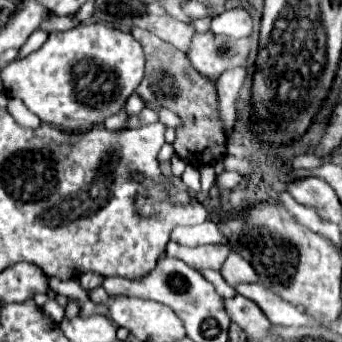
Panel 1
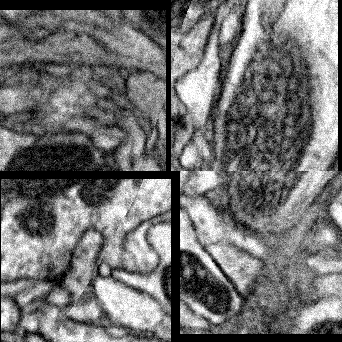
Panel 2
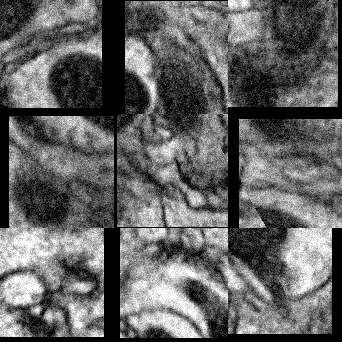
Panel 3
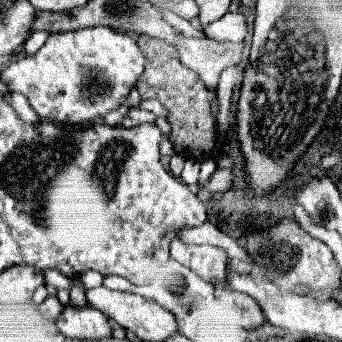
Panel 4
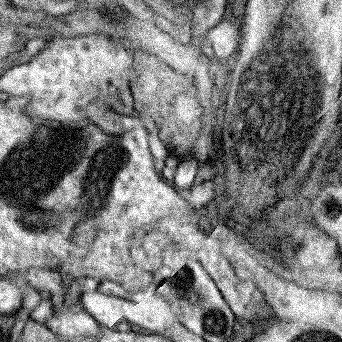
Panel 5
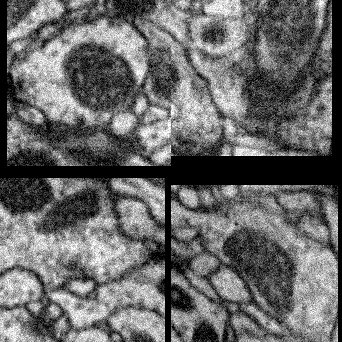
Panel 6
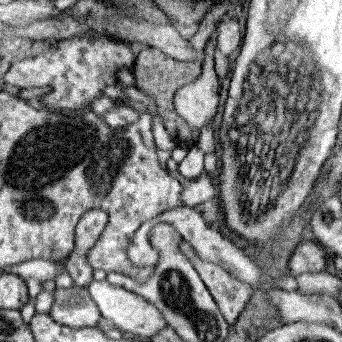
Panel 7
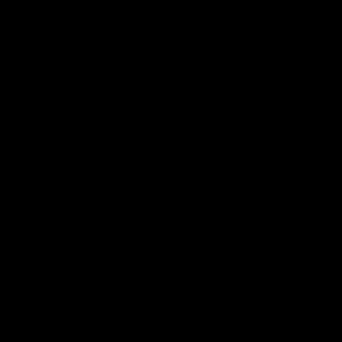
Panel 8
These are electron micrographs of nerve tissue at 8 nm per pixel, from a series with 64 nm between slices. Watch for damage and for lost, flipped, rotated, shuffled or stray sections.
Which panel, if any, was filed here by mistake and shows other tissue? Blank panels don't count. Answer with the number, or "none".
none

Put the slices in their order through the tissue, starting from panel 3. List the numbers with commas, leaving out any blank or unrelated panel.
3, 6, 1, 4, 5, 7, 2

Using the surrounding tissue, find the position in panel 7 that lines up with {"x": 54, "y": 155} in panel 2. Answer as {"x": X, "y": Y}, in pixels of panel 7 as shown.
{"x": 65, "y": 131}

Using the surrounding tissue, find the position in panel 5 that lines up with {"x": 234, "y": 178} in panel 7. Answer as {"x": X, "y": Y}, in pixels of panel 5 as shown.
{"x": 228, "y": 185}

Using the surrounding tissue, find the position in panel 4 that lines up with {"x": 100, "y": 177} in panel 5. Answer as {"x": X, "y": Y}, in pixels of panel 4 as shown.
{"x": 106, "y": 170}

